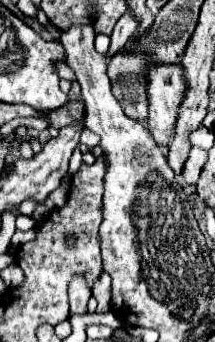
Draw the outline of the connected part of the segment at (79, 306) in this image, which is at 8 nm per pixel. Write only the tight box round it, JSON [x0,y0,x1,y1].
[69,274,91,314]

